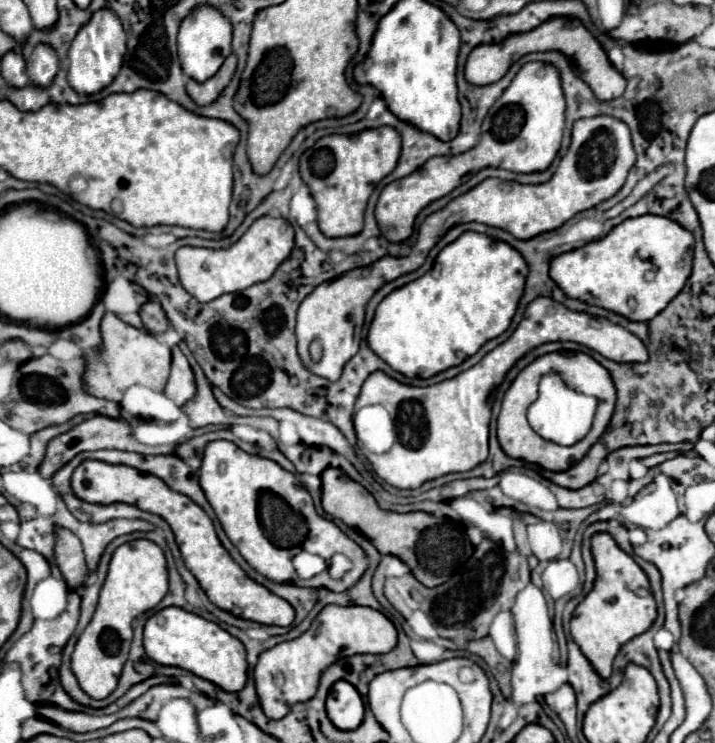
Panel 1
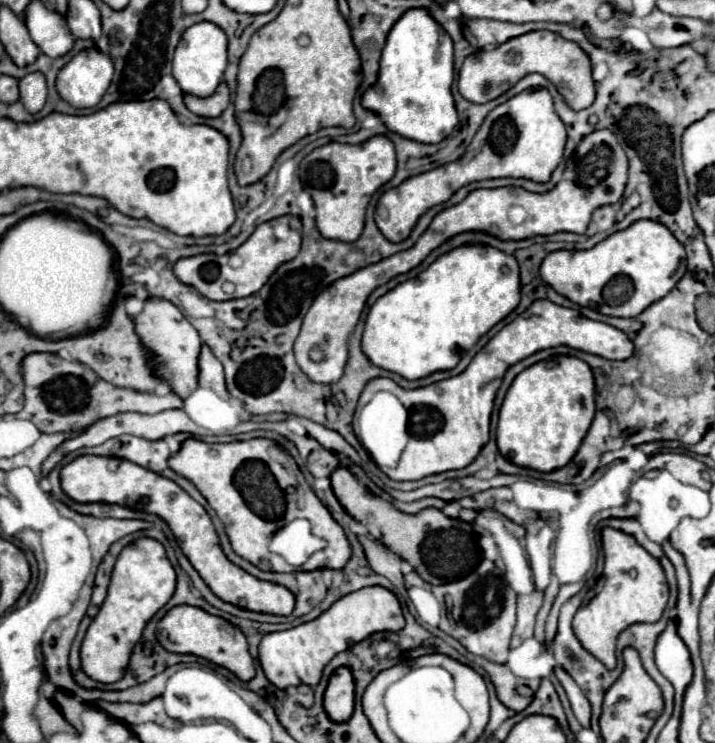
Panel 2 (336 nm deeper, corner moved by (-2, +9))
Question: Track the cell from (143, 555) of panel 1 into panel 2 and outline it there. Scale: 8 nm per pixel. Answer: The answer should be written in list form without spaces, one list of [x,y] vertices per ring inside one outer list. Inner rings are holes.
[[[141,537],[125,546],[115,562],[111,584],[99,614],[81,644],[83,672],[97,682],[117,682],[123,678],[133,646],[141,640],[145,624],[169,602],[175,592],[175,570],[167,560],[165,548],[157,540]]]

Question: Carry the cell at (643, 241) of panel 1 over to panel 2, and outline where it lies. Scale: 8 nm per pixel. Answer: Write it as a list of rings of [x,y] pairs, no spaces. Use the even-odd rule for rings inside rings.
[[[639,220],[589,250],[557,250],[541,264],[543,280],[575,304],[607,316],[635,318],[663,298],[685,274],[685,248],[659,222]]]

